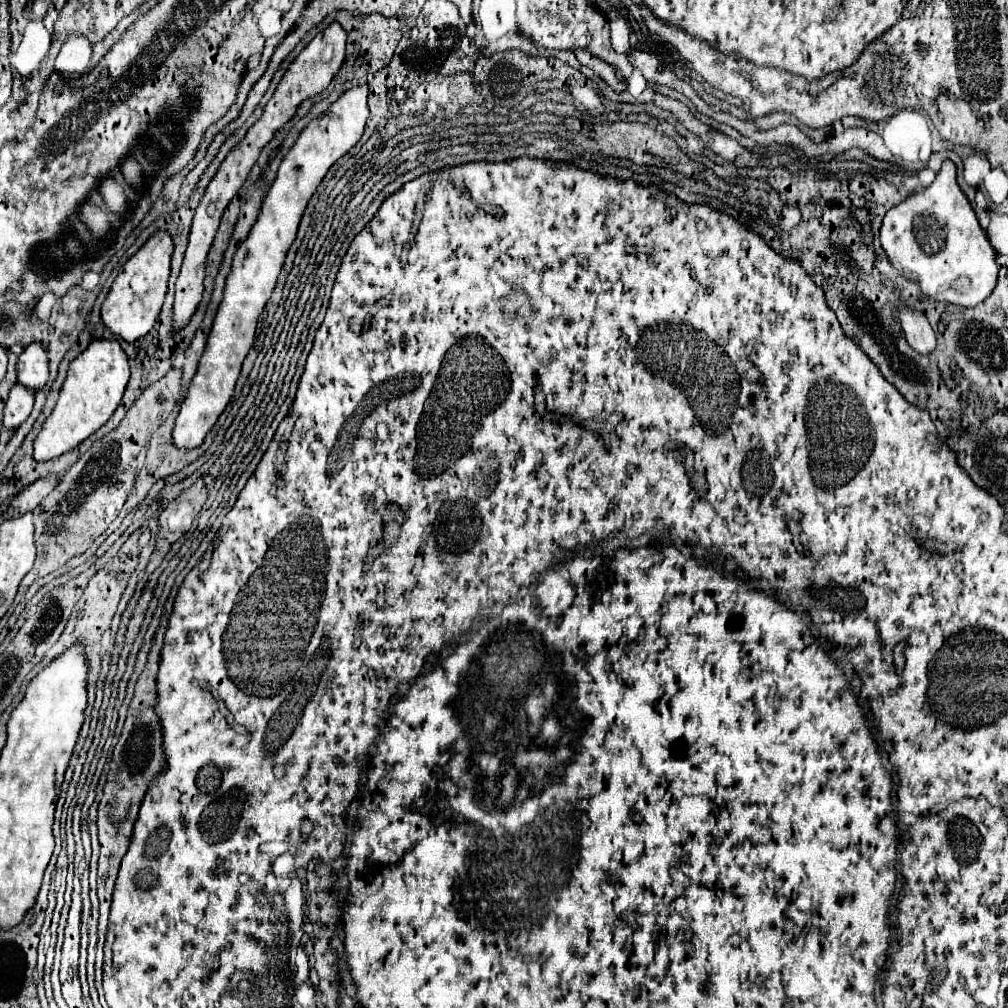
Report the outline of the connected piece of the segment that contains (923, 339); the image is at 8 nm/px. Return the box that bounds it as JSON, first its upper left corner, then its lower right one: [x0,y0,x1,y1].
[900,305,936,353]

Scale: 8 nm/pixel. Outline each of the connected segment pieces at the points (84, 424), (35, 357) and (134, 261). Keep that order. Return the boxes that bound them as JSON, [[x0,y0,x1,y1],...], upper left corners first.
[[34,339,130,461],[18,343,48,391],[102,231,174,341]]

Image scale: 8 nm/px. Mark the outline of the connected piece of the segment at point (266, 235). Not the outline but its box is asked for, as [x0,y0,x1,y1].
[172,85,370,449]

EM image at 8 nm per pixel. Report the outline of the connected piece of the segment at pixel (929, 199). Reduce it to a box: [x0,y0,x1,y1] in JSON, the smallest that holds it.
[880,159,998,307]

